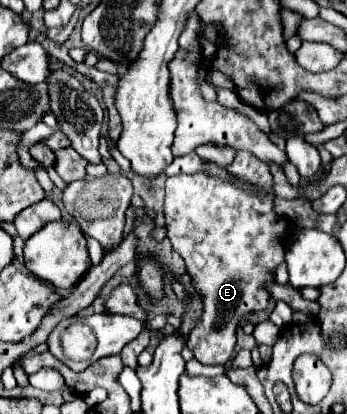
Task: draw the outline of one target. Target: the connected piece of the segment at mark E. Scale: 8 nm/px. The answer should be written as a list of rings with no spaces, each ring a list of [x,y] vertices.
[[[204,173],[166,179],[164,217],[168,239],[186,261],[194,289],[204,301],[202,321],[188,335],[186,347],[202,365],[224,365],[234,351],[238,321],[268,305],[264,283],[272,281],[272,271],[284,261],[282,239],[290,221],[272,211],[270,199],[250,197]]]

